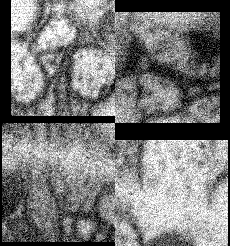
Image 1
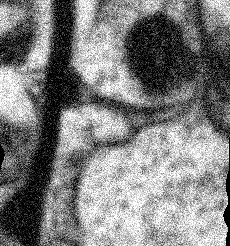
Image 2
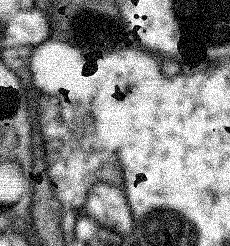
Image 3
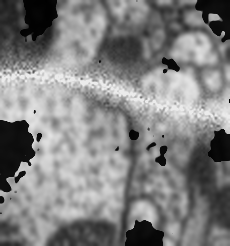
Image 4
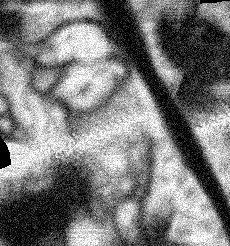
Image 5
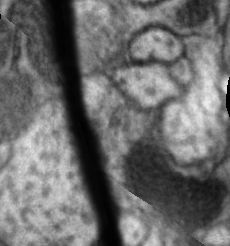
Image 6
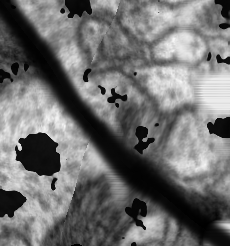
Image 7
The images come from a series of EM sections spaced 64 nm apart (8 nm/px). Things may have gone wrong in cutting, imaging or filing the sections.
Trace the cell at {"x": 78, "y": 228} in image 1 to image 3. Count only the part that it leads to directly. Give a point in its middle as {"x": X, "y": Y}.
{"x": 85, "y": 230}

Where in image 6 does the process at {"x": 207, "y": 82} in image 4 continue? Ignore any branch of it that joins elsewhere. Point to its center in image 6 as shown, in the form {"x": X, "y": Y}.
{"x": 182, "y": 70}

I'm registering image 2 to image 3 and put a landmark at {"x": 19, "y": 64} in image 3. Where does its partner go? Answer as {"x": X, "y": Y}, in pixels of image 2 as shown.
{"x": 37, "y": 89}

